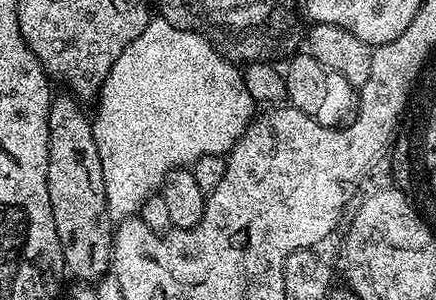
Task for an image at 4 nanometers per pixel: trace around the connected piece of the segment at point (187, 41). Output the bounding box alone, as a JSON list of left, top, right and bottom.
[92,18,255,217]

